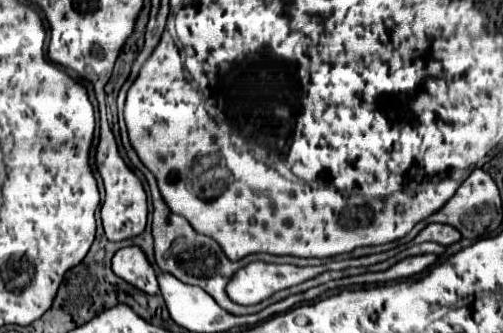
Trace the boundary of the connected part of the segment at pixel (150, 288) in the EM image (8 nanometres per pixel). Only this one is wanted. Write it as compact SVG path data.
M126 247L116 251L112 259L112 271L126 283L140 289L142 293L158 295L156 273L148 263L146 255L138 247Z

